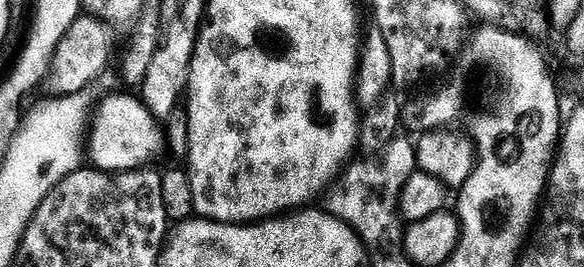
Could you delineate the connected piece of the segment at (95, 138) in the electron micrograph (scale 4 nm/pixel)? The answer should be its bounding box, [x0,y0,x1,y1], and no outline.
[88,95,164,174]

